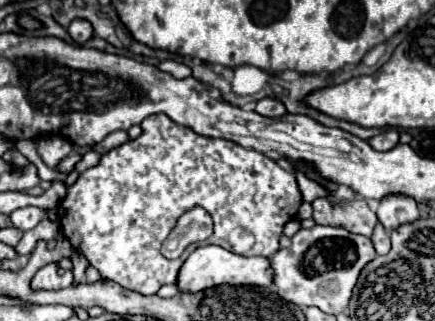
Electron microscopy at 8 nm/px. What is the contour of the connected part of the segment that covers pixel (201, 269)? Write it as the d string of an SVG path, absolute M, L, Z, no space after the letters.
M217 245L197 247L187 261L179 269L179 279L175 281L179 287L179 293L195 293L205 291L207 287L219 287L223 283L227 285L243 285L243 287L269 287L271 285L271 269L267 257L243 257L237 253L231 253Z

